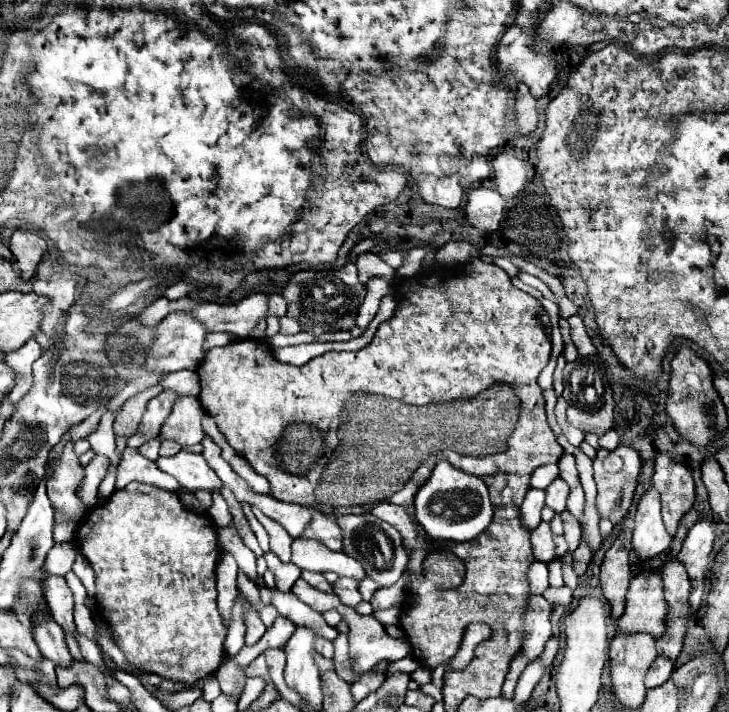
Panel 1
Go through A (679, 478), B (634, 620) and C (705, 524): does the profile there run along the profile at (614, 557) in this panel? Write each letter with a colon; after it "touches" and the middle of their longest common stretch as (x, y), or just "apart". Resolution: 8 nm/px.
A: apart
B: touches (624, 598)
C: apart

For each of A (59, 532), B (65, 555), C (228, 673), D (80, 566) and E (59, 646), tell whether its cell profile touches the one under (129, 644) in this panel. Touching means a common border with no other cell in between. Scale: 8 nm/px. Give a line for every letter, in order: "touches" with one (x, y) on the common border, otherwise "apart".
A: touches (76, 530)
B: touches (76, 546)
C: touches (220, 666)
D: touches (93, 572)
E: apart

